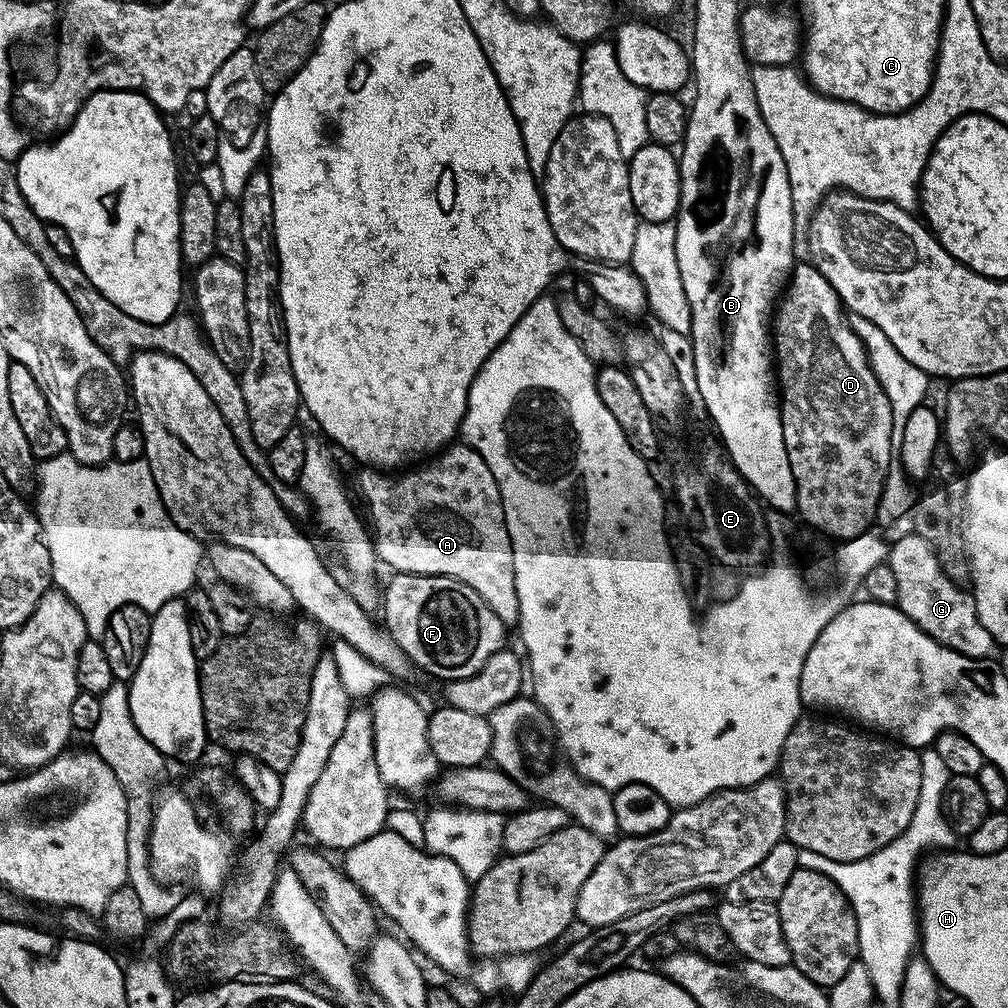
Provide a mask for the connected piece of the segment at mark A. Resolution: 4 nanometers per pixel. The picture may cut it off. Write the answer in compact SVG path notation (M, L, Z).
M453 442L435 453L433 464L413 467L413 472L389 474L371 466L363 469L360 476L360 492L368 503L366 520L376 545L376 555L392 567L393 573L413 572L419 576L449 576L474 590L502 618L505 626L520 622L518 590L514 586L514 554L508 527L504 525L504 507L490 474L490 466L466 443Z

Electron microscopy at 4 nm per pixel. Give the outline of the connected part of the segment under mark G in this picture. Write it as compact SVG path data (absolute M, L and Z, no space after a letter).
M909 534L901 540L893 539L886 562L898 581L896 604L925 634L963 656L988 658L993 655L994 641L986 634L986 626L978 622L976 601L965 589L946 578L938 558L934 558L934 550L922 537Z

